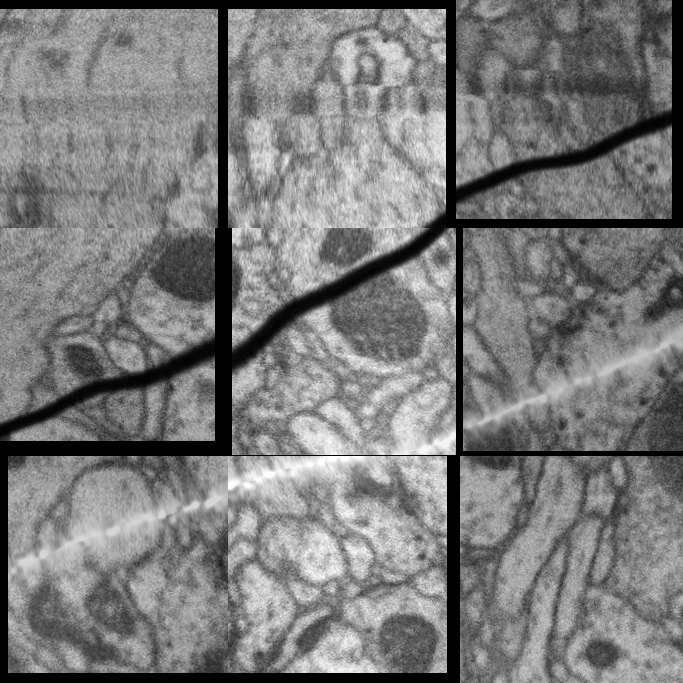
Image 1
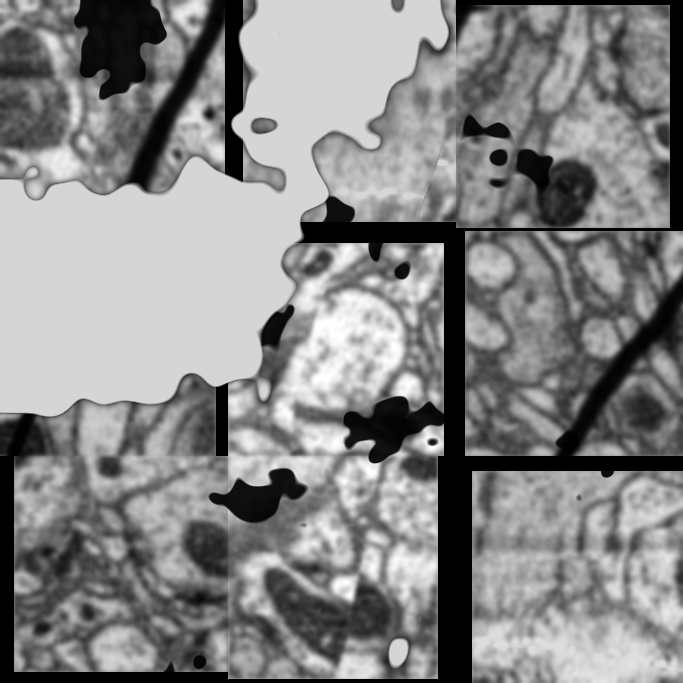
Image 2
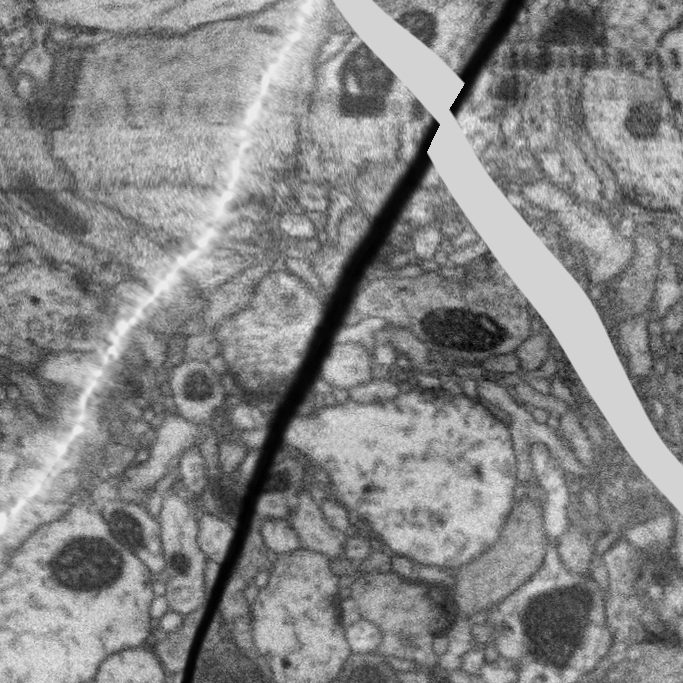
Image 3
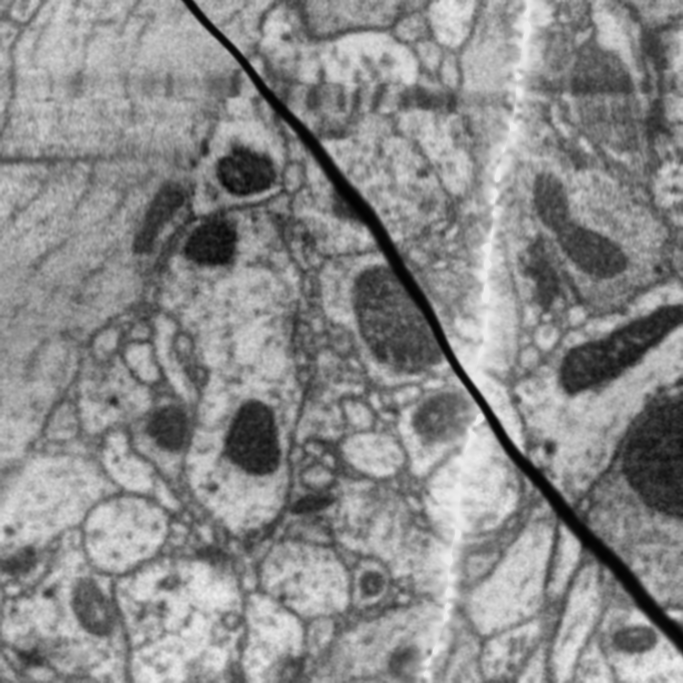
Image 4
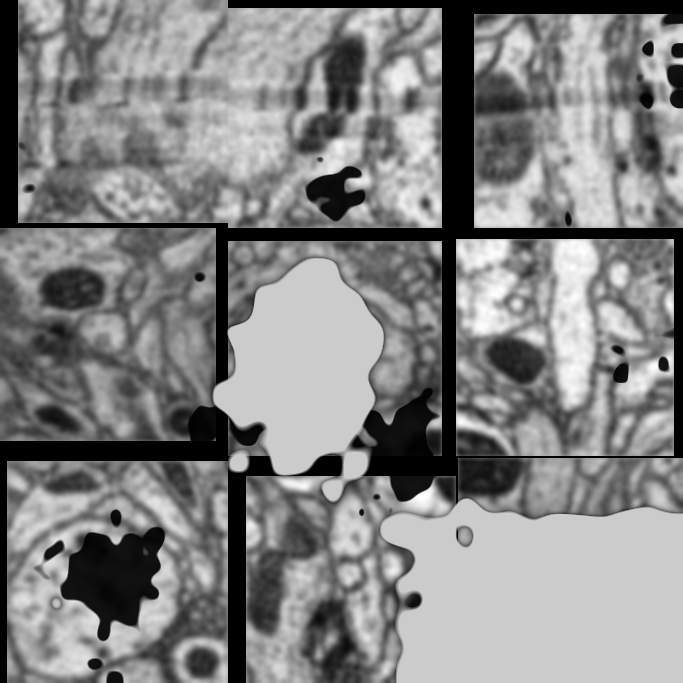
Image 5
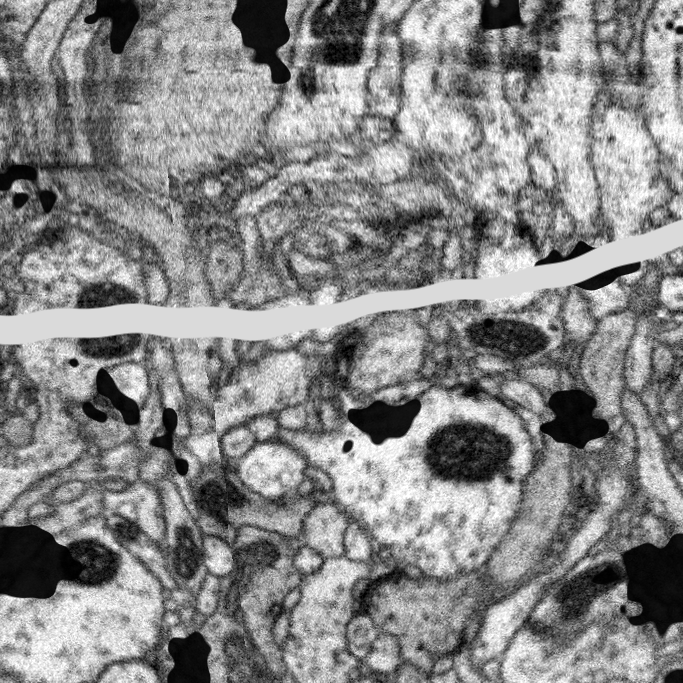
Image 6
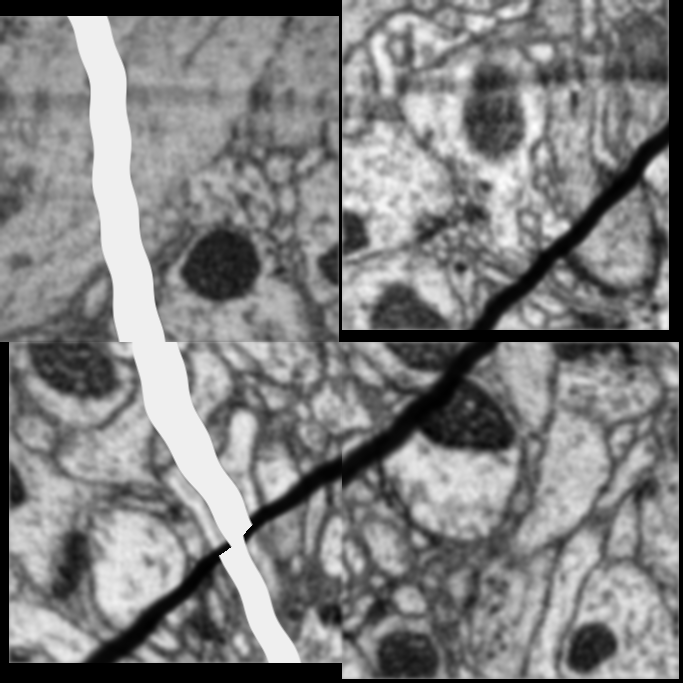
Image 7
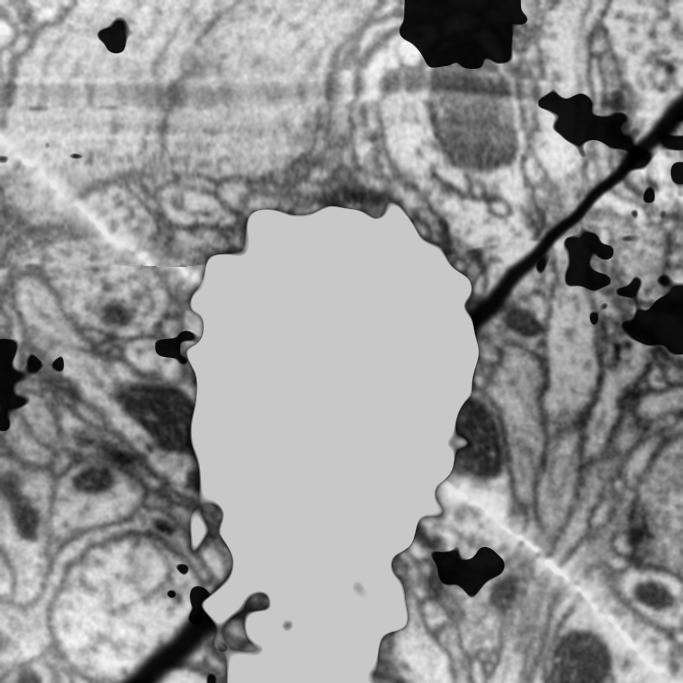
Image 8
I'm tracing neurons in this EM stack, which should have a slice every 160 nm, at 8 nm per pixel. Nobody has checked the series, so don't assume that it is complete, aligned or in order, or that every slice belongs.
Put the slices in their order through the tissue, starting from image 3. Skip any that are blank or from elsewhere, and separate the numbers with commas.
3, 6, 5, 8, 2, 7, 1, 4

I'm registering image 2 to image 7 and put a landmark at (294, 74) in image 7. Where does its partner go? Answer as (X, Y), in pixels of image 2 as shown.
(519, 515)

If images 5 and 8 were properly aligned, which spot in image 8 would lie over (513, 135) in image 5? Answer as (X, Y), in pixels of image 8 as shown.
(491, 120)

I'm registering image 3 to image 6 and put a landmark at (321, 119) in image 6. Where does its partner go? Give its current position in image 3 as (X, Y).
(355, 167)

